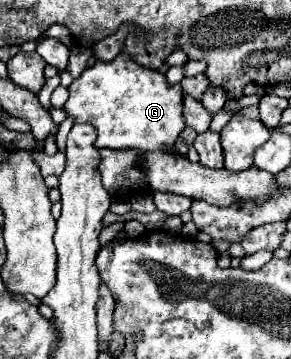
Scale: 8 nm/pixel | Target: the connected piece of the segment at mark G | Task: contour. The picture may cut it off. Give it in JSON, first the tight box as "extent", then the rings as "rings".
{"extent":[64,53,184,151],"rings":[[[124,53],[116,55],[112,61],[102,63],[96,61],[96,65],[88,67],[78,79],[72,81],[72,85],[68,87],[70,97],[64,103],[64,113],[74,117],[74,123],[90,123],[98,137],[94,141],[94,145],[98,149],[106,147],[106,149],[140,149],[140,151],[156,151],[156,149],[172,149],[178,135],[182,133],[184,119],[180,115],[180,99],[182,99],[182,89],[180,85],[166,85],[166,77],[158,71],[150,71],[144,69],[136,63],[132,63],[132,59]]]}

